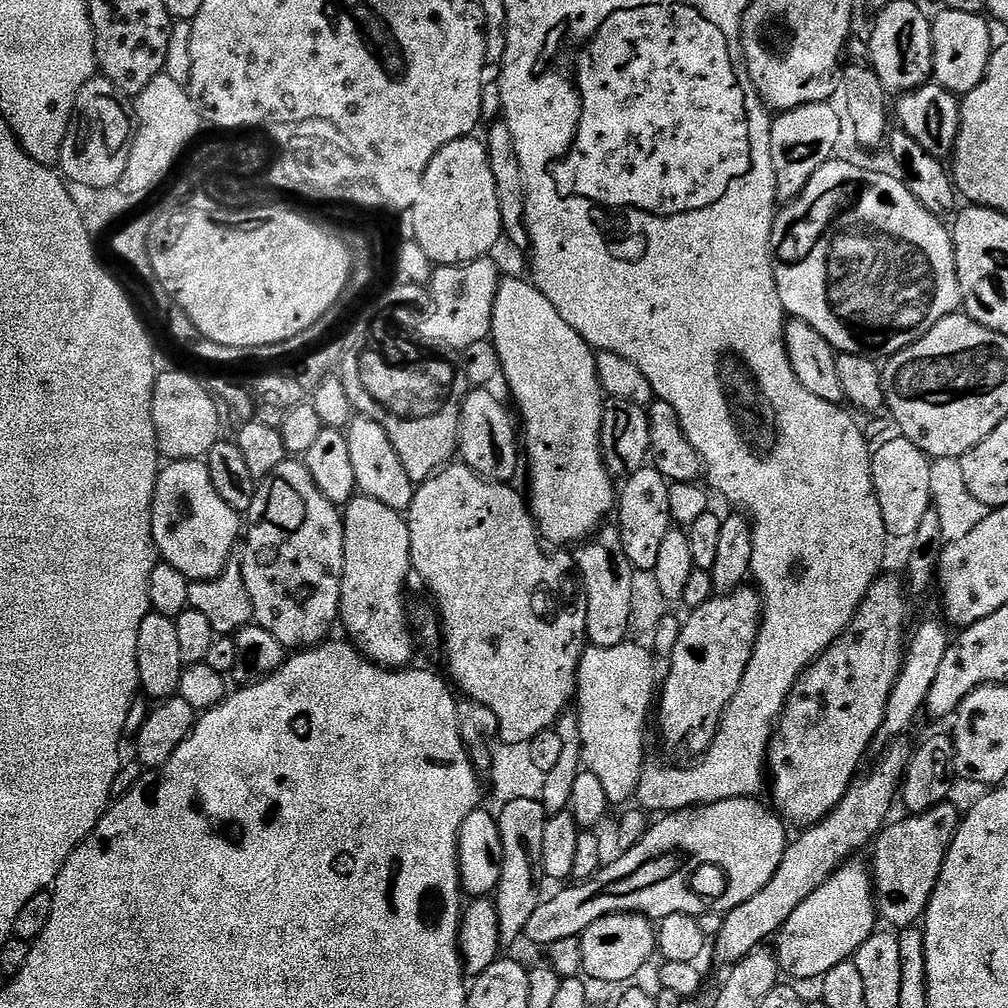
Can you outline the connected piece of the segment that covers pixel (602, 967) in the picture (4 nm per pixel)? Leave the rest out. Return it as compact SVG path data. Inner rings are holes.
M634 912L614 913L593 922L579 937L582 946L583 971L591 978L611 986L627 985L648 964L652 952L657 951L656 928L653 921Z

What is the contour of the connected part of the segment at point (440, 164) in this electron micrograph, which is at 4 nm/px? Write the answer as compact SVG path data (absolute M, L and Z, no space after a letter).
M476 139L456 140L435 155L427 178L421 179L420 203L410 211L411 235L436 266L485 259L502 240L504 227L498 210L498 186L494 186L488 146L483 139Z

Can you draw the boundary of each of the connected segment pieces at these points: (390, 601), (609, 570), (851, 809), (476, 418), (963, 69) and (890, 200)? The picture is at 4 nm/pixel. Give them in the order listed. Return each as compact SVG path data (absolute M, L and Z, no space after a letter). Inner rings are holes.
M355 495L351 502L343 505L342 515L345 530L345 570L341 582L339 623L349 632L351 643L355 644L374 664L382 668L403 670L413 663L417 637L414 624L404 605L404 591L408 588L408 575L413 575L412 555L410 554L410 530L408 521L401 513L390 510L378 498Z
M615 531L599 536L581 543L580 553L576 556L576 564L580 567L578 576L582 581L584 597L588 600L586 640L591 646L618 646L629 639L628 634L630 635L632 627L631 595L634 594L634 569L630 558L626 558L626 550Z
M901 738L892 741L883 751L884 757L868 773L857 775L842 802L838 802L826 819L805 827L801 831L804 833L789 843L781 865L765 888L725 915L722 930L714 938L716 956L724 966L737 964L755 948L771 941L790 914L794 914L794 910L798 910L798 906L802 906L802 902L806 902L806 898L810 898L810 894L814 894L814 890L826 883L841 866L849 863L859 848L867 849L889 823L888 815L892 812L892 803L895 800L897 803L908 764L912 761L914 744L908 738Z
M487 387L472 388L464 398L464 405L460 408L458 452L463 463L473 468L484 479L493 482L512 482L516 476L516 467L522 464L522 448L518 443L518 424L513 413L511 411L508 413L504 409L503 402L494 393L488 391L492 390Z
M941 10L932 20L932 74L935 83L947 92L963 94L984 80L994 51L989 21L981 14L962 14L962 10Z
M839 158L828 160L822 166L818 166L818 170L814 170L810 182L806 182L799 196L785 203L777 211L776 223L772 226L772 269L778 286L778 298L782 298L785 313L791 319L801 320L814 326L814 330L818 330L818 334L822 334L822 338L826 338L828 345L836 349L837 353L850 356L875 354L877 357L887 358L896 352L901 352L903 348L925 336L931 328L938 326L942 318L953 315L962 304L952 233L946 224L944 228L943 222L945 221L939 215L931 213L907 189L899 175L891 176L888 172L871 172L870 169L863 168L860 164L851 164L850 161L839 160Z

